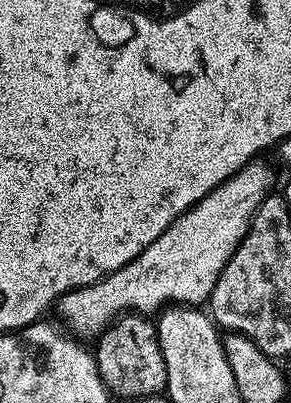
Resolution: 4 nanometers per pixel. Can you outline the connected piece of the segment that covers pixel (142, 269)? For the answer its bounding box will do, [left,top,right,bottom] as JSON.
[57,158,275,337]

